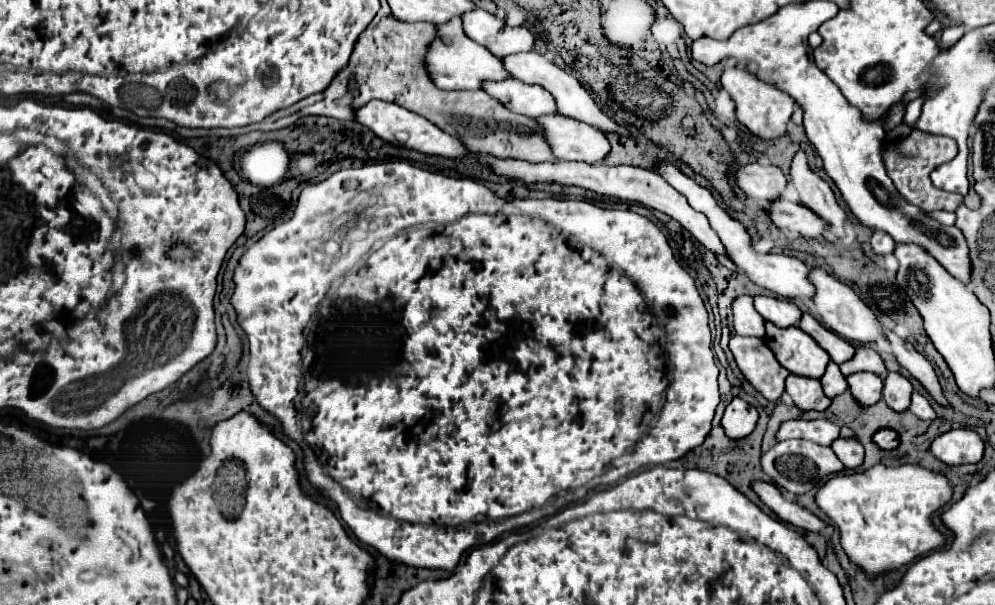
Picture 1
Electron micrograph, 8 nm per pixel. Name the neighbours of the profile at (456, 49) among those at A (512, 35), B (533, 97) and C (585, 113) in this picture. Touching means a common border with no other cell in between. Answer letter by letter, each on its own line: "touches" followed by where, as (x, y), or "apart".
A: touches (477, 42)
B: touches (494, 81)
C: touches (506, 67)

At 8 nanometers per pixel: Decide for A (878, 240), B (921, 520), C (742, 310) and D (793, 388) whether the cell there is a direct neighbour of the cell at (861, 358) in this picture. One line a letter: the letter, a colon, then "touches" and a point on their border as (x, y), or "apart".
A: apart
B: apart
C: apart
D: apart

